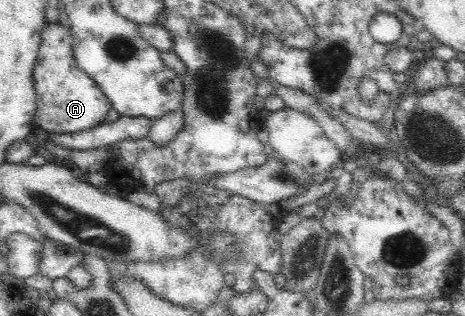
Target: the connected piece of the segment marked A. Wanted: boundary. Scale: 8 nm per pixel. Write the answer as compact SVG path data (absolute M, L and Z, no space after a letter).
M47 23L41 32L41 43L37 52L37 61L33 70L33 86L37 97L37 109L33 122L49 133L77 133L104 123L108 110L112 108L109 99L95 84L94 80L78 68L73 53L73 38L68 28L60 23Z

